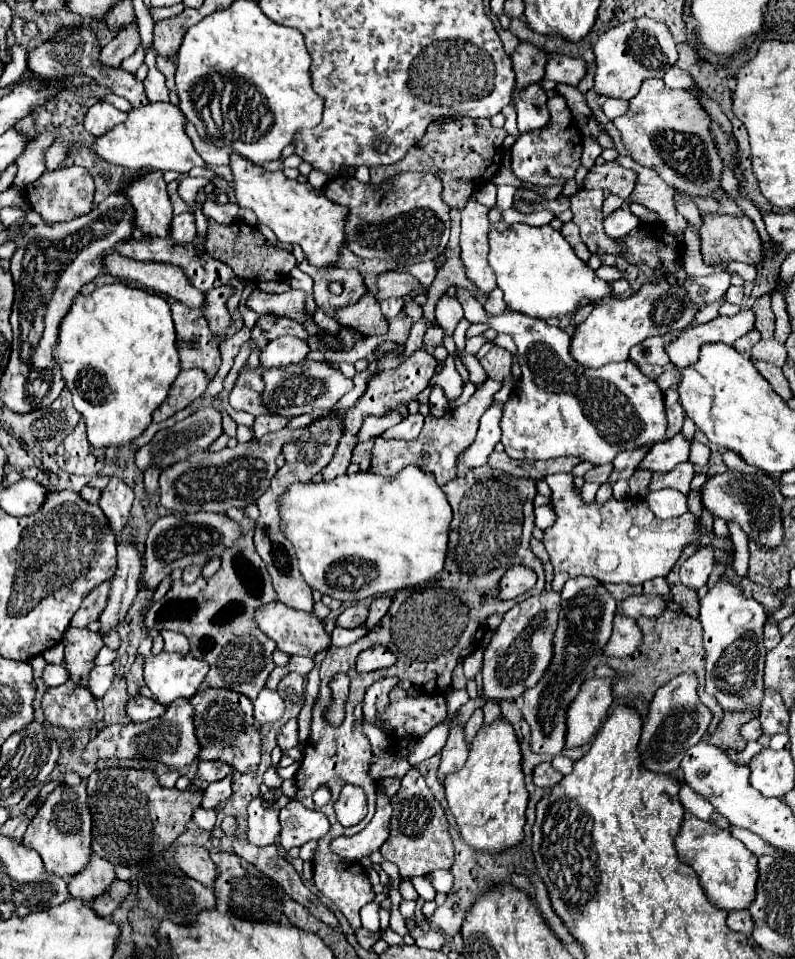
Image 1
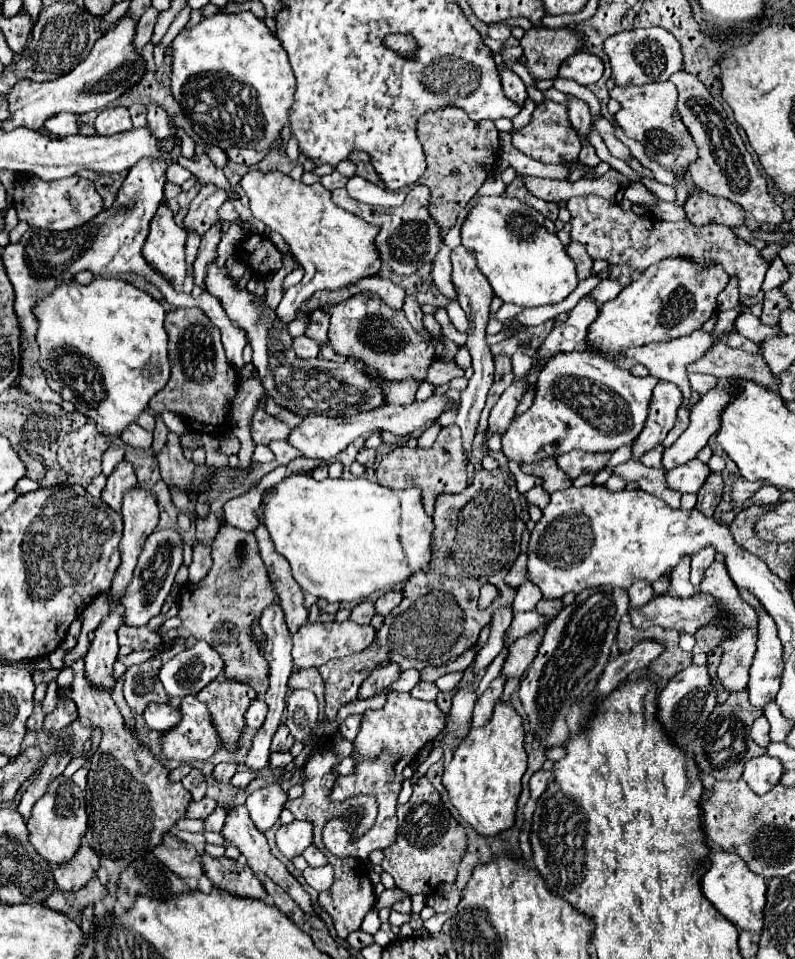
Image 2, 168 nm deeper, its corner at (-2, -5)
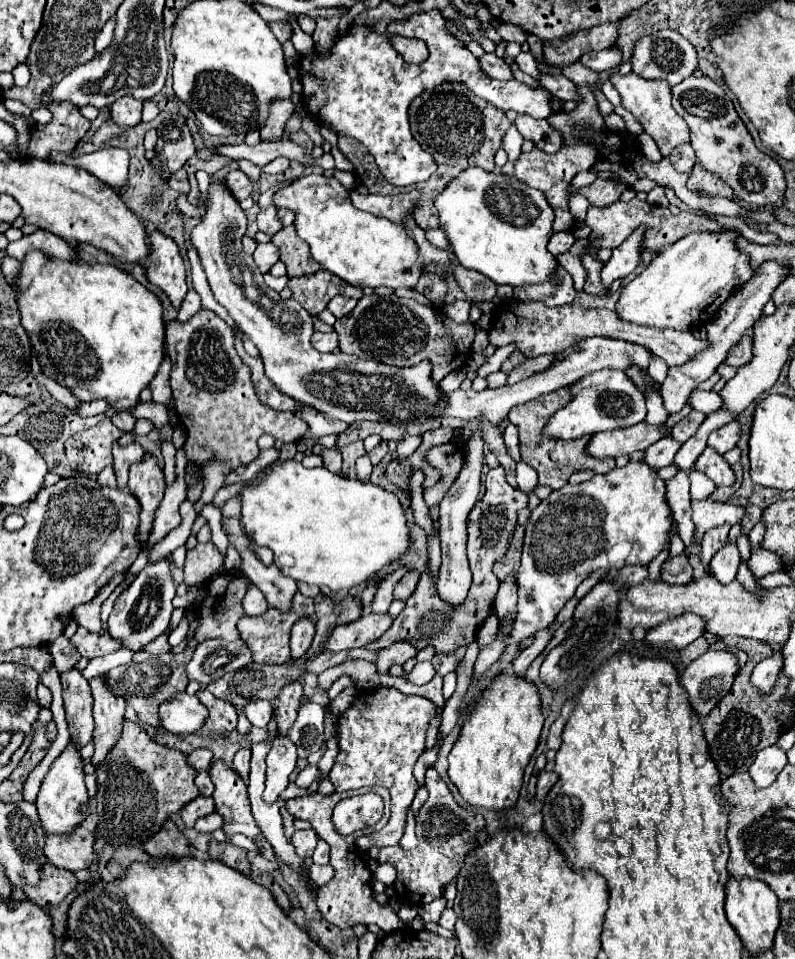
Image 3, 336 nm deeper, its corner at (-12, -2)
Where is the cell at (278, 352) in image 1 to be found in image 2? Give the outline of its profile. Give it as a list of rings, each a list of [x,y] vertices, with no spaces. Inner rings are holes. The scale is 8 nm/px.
[[[302,335],[302,337],[294,339],[294,351],[296,351],[296,355],[300,359],[310,359],[310,357],[316,357],[318,355],[320,347],[312,339],[308,339],[306,335]]]

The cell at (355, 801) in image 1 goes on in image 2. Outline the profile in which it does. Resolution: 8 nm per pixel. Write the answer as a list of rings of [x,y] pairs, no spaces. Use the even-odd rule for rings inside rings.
[[[390,691],[386,695],[386,705],[376,711],[366,711],[362,715],[362,727],[354,741],[356,753],[352,755],[358,759],[356,773],[338,777],[330,799],[334,803],[346,801],[346,797],[356,795],[374,795],[378,802],[378,815],[374,827],[364,833],[362,837],[353,839],[352,834],[361,816],[361,810],[351,808],[346,814],[332,818],[323,829],[323,843],[325,847],[340,858],[354,857],[358,861],[368,861],[368,855],[376,849],[386,849],[394,843],[397,837],[398,819],[396,816],[397,799],[402,787],[402,769],[414,761],[418,751],[436,739],[446,723],[446,715],[438,709],[432,701],[422,701],[412,697],[410,693]]]

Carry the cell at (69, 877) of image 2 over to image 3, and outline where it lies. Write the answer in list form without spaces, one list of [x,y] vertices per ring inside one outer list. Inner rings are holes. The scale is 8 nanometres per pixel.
[[[82,826],[72,832],[72,836],[52,836],[46,834],[44,854],[48,862],[64,868],[68,872],[76,872],[88,868],[94,860],[94,834],[84,830]]]

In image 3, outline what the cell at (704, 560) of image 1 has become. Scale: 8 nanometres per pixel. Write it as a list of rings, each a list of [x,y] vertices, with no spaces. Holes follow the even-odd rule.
[[[724,524],[724,526],[720,526],[720,528],[710,528],[710,530],[706,530],[706,534],[704,534],[704,538],[702,538],[702,562],[704,562],[704,564],[708,564],[710,558],[726,544],[726,540],[728,540],[728,530],[730,530],[728,524]]]

